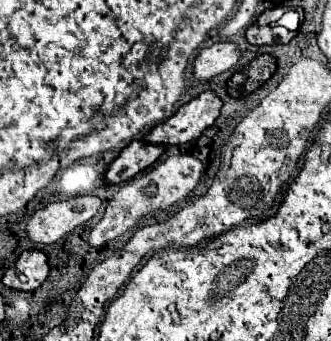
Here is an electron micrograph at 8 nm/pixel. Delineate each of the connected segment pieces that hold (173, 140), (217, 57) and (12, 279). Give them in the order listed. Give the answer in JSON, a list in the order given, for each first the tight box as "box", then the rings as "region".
[{"box":[143,92,223,146],"region":[[[203,92],[185,106],[181,106],[169,120],[157,124],[143,142],[157,146],[177,146],[195,140],[219,116],[223,102],[213,92]]]},{"box":[193,42,239,82],"region":[[[217,42],[201,50],[193,62],[193,78],[199,82],[209,82],[213,76],[229,70],[239,62],[239,50],[233,42]]]},{"box":[1,250,49,292],"region":[[[29,250],[17,258],[13,268],[5,272],[1,282],[11,290],[31,292],[43,284],[47,274],[49,274],[47,256],[41,250]]]}]

